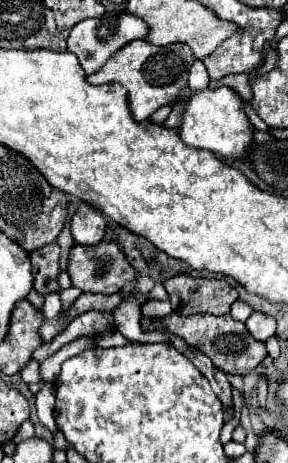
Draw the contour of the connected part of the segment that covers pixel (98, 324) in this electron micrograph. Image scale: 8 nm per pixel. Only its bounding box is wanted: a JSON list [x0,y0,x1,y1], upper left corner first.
[32,310,114,364]

